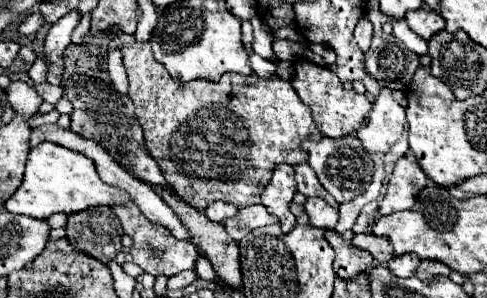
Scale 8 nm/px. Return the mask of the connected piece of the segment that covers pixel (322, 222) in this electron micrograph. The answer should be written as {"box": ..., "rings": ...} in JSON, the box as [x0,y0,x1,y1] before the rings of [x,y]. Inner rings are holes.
{"box":[305,198,339,230],"rings":[[[307,198],[305,212],[309,216],[309,224],[315,228],[323,228],[323,230],[333,230],[339,218],[339,212],[327,206],[327,202],[321,198]]]}

